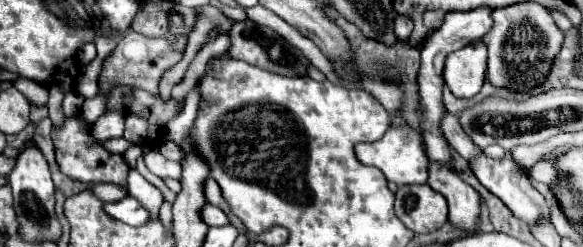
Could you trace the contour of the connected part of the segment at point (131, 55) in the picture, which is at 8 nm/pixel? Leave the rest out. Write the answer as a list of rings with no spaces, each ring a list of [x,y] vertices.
[[[126,33],[126,37],[118,43],[118,47],[112,51],[112,55],[108,55],[104,59],[102,65],[102,73],[100,73],[100,85],[106,93],[110,93],[110,89],[114,85],[122,85],[122,87],[138,87],[144,89],[152,95],[158,95],[158,83],[162,73],[176,65],[182,59],[182,51],[174,49],[174,43],[168,39],[150,39],[144,35],[130,35]]]

